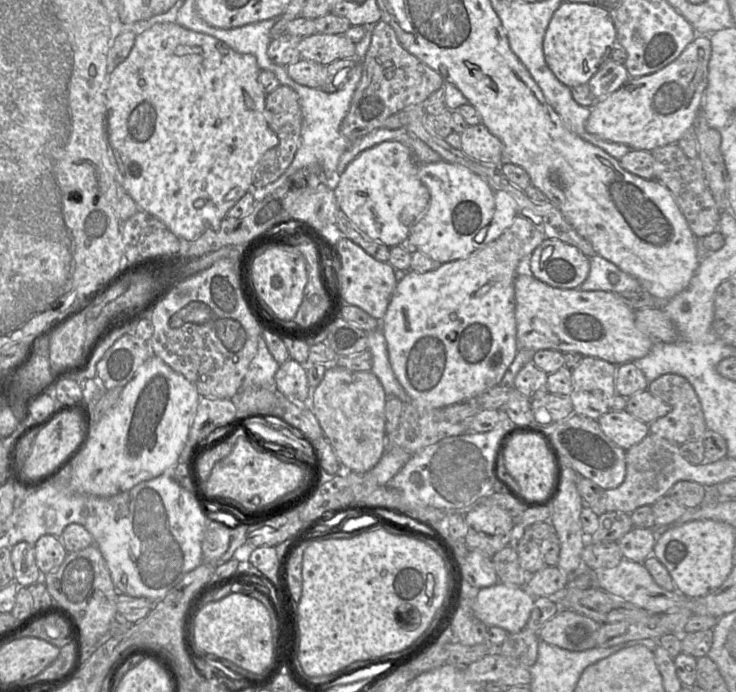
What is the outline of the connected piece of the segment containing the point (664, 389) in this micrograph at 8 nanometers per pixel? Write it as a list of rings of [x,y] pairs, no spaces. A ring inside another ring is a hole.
[[[672,373],[661,375],[649,383],[647,390],[670,406],[665,416],[648,424],[651,434],[678,446],[688,441],[701,440],[707,430],[704,414],[696,392],[684,377]]]

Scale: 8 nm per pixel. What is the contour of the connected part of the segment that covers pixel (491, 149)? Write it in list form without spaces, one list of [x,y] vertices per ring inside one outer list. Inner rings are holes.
[[[469,125],[460,133],[461,150],[469,157],[482,163],[501,166],[503,144],[485,125]]]

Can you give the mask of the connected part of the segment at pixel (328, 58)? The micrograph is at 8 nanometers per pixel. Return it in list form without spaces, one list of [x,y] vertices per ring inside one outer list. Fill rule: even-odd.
[[[313,34],[301,38],[299,51],[302,59],[324,65],[356,55],[355,43],[344,34]]]

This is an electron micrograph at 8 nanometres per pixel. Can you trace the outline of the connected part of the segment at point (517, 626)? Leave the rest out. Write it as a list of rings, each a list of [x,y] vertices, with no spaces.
[[[498,581],[495,585],[478,590],[473,611],[487,627],[500,627],[512,634],[526,627],[534,599],[523,587]]]

